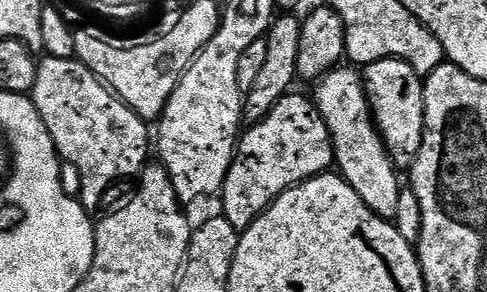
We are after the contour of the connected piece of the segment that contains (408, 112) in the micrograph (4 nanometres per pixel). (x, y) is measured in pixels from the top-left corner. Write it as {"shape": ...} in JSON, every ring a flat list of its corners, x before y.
{"shape":[[378,60,362,69,363,86,367,90,367,103,371,105,371,115,383,138,383,145,395,163,396,169,407,170,414,164,421,150,423,127,425,126,425,98,423,97,424,77,418,76,404,60]]}

